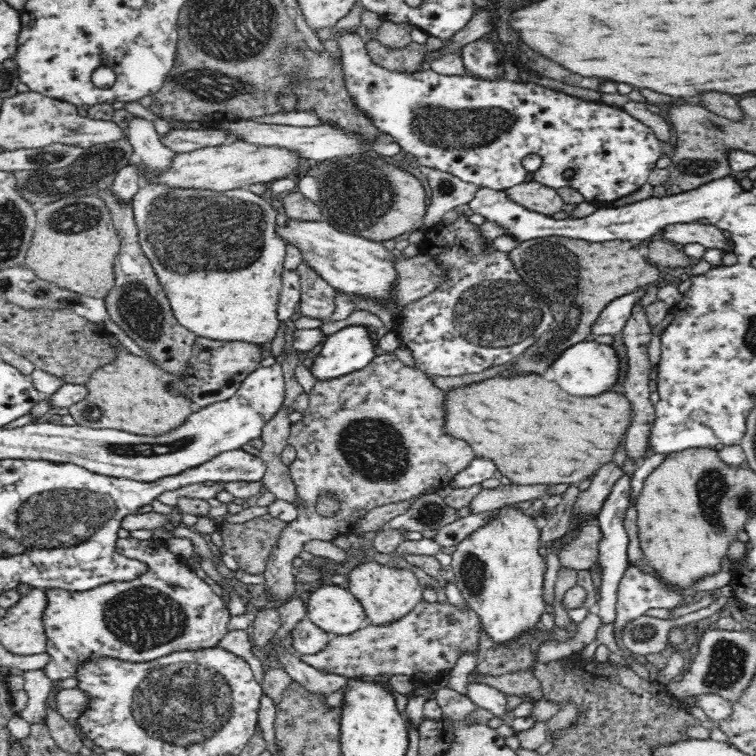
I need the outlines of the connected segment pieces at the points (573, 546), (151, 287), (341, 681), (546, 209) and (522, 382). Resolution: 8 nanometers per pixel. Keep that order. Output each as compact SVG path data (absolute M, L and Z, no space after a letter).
M593 523L591 526L584 526L572 538L570 544L555 550L560 566L577 571L588 569L597 562L600 538L602 538L602 533L600 533L598 524Z
M110 189L100 190L107 194L108 208L114 214L114 226L120 236L120 252L114 260L114 286L103 298L108 316L129 336L142 352L149 356L154 366L168 374L175 374L185 380L187 367L197 336L186 330L174 318L166 293L159 283L150 261L143 253L138 240L133 207L130 204L119 206Z
M280 644L274 646L276 653L281 656L283 669L297 682L306 692L316 696L330 696L330 694L341 690L348 678L335 674L321 673L319 670L308 666L298 657L282 651Z
M529 179L503 191L512 202L538 214L552 215L560 211L563 205L556 190Z
M504 374L443 391L444 434L469 444L475 458L492 461L516 485L578 484L612 458L630 420L631 406L623 394L610 390L596 396L570 396L556 382L548 382L540 374Z

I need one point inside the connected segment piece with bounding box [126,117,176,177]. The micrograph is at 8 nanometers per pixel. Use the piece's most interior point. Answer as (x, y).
(142, 135)

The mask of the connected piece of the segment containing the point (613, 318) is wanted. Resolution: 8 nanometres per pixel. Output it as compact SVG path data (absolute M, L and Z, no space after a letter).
M640 288L630 294L614 298L598 315L598 318L589 326L589 332L595 336L613 336L621 332L630 316L632 307L644 294Z

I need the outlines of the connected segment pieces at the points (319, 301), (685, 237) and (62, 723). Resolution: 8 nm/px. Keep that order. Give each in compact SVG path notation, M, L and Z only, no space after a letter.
M306 263L295 270L301 284L299 311L301 316L322 320L334 312L337 290L322 280Z
M674 223L665 226L662 236L668 243L676 242L678 244L700 244L704 248L728 247L725 243L724 234L717 226L711 224L694 223Z
M46 708L45 725L58 750L68 754L77 754L84 745L85 739L78 736L76 727L72 726L68 719L62 718L55 708Z

